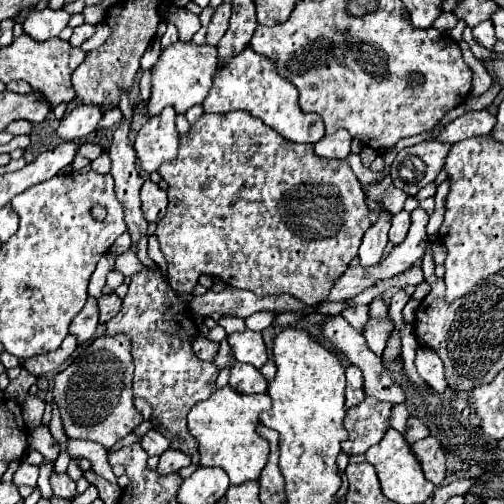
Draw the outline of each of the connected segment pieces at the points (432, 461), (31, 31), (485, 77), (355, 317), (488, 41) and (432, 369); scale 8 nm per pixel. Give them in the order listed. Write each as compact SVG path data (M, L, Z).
M431 436L415 442L413 446L413 454L419 458L421 466L423 466L423 472L425 472L425 478L433 484L441 484L445 480L445 472L447 472L447 466L445 466L445 454L439 446L439 442Z
M31 10L27 18L23 20L23 32L29 34L33 40L49 40L53 36L59 36L59 32L67 26L69 14L65 10Z
M459 42L459 46L461 46L461 50L463 50L463 60L465 60L465 64L467 64L467 66L471 68L471 72L473 72L473 88L471 88L471 96L479 96L481 92L485 92L485 90L491 86L493 80L491 80L487 68L483 66L483 62L477 60L477 58L473 56L469 44L467 44L467 42Z
M347 306L343 312L343 318L355 328L355 330L363 330L363 326L365 326L365 322L367 322L367 318L369 318L369 312L367 312L367 306Z
M485 20L485 22L481 22L479 26L475 26L475 28L473 28L473 40L475 40L477 44L481 44L483 48L491 50L493 44L497 42L497 38L495 38L495 34L493 34L493 24L491 24L489 20Z
M419 346L415 354L415 368L419 376L437 392L443 392L447 388L445 376L443 376L443 362L437 352L433 352L427 346Z

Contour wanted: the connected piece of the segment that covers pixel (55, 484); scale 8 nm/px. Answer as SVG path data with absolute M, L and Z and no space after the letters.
M53 468L49 482L51 482L53 494L57 494L61 498L67 498L67 500L71 500L75 496L75 482L67 474L57 474L55 468Z

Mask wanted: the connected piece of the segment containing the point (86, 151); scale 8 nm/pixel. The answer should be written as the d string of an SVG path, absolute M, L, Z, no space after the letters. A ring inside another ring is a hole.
M87 142L85 146L81 146L81 150L79 150L79 154L85 156L87 160L91 160L91 162L93 162L95 158L99 158L101 152L103 152L103 146L101 146L101 144L89 144L89 142Z

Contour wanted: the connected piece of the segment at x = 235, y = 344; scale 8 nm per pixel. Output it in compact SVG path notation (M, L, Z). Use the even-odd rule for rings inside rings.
M245 328L243 332L229 334L227 342L233 348L237 362L245 362L255 368L261 368L267 362L267 352L265 352L261 332L253 332L253 330Z

